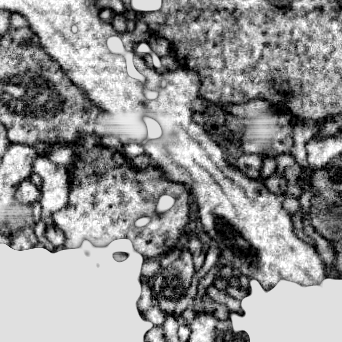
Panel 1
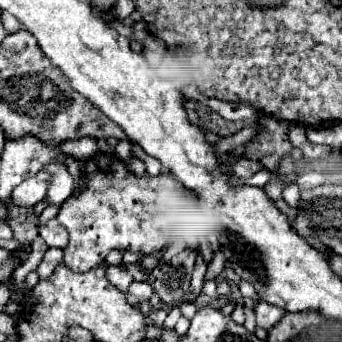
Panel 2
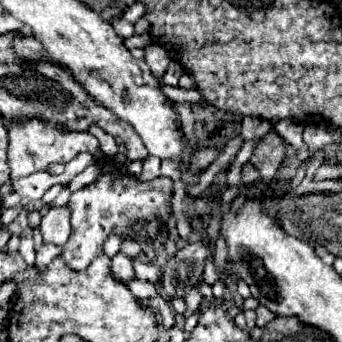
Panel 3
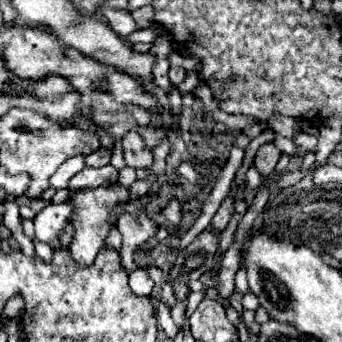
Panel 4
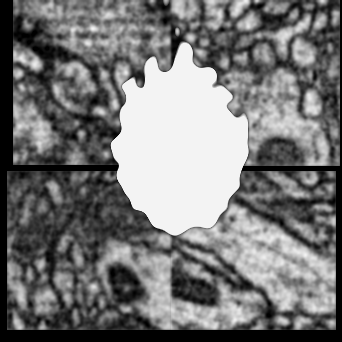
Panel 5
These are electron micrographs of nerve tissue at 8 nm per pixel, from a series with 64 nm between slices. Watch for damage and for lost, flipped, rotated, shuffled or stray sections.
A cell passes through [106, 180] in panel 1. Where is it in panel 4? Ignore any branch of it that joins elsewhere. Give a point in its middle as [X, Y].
[95, 209]

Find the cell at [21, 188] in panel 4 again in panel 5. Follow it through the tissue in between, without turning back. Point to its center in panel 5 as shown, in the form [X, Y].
[177, 6]

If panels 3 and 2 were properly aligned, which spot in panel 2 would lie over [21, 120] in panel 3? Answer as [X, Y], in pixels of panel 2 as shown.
[15, 126]

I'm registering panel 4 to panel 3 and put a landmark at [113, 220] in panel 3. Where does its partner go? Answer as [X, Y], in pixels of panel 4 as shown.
[115, 225]

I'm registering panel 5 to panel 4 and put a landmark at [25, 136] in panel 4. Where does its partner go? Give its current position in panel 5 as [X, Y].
[190, 296]

